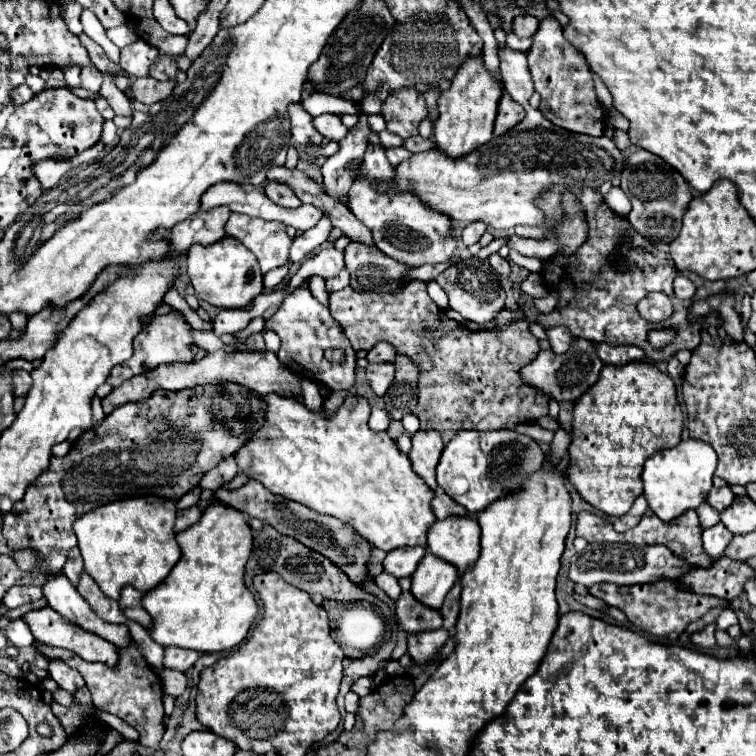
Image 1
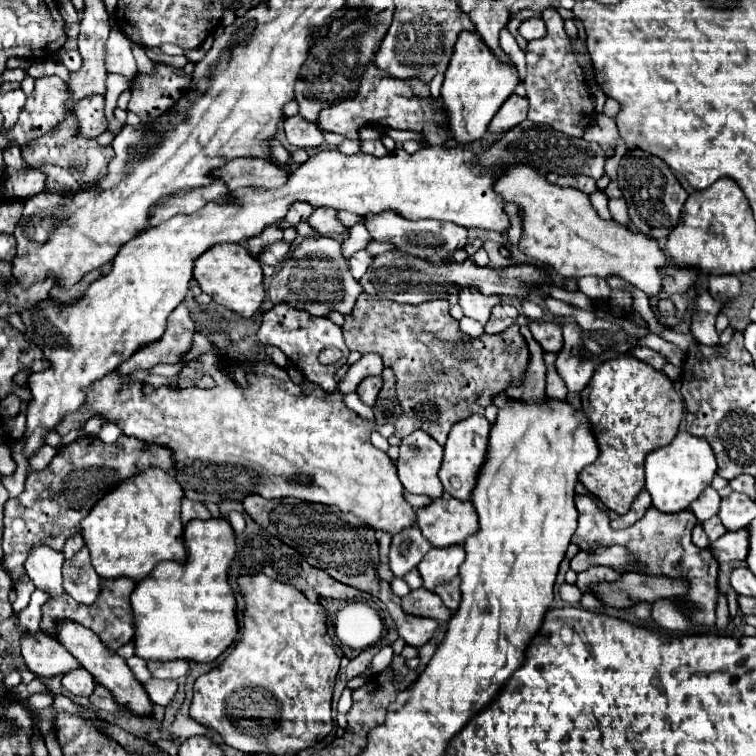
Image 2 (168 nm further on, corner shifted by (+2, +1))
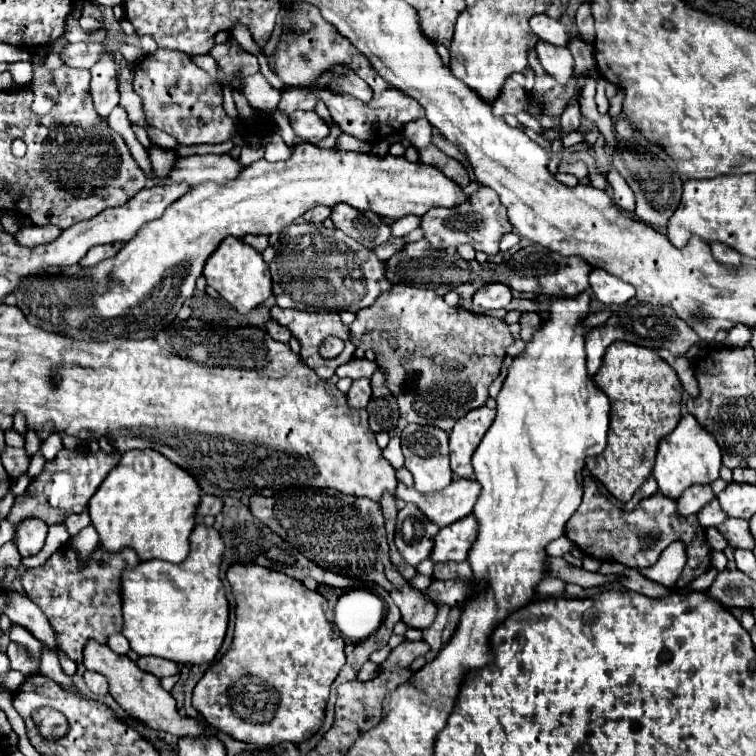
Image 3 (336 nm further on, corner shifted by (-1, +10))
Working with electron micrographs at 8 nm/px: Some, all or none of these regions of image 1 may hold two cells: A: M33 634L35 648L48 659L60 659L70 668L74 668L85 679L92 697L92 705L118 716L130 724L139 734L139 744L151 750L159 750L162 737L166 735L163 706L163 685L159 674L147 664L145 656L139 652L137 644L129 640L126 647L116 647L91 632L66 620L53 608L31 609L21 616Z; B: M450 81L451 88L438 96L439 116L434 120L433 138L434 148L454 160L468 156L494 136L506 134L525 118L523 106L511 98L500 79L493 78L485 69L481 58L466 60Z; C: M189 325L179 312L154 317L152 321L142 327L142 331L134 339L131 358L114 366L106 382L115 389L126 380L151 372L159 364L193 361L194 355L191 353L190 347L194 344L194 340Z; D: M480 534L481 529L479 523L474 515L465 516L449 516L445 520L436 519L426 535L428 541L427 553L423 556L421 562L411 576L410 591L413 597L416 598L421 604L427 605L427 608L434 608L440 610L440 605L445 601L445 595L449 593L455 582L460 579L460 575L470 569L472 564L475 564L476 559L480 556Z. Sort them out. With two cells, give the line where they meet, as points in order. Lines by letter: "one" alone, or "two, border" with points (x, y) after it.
A: two, border (117, 647), (117, 660), (113, 665), (85, 660), (63, 647), (45, 645), (36, 648)
B: two, border (504, 89), (498, 99), (493, 120), (494, 135)
C: one
D: two, border (427, 552), (429, 551), (449, 562), (459, 575)

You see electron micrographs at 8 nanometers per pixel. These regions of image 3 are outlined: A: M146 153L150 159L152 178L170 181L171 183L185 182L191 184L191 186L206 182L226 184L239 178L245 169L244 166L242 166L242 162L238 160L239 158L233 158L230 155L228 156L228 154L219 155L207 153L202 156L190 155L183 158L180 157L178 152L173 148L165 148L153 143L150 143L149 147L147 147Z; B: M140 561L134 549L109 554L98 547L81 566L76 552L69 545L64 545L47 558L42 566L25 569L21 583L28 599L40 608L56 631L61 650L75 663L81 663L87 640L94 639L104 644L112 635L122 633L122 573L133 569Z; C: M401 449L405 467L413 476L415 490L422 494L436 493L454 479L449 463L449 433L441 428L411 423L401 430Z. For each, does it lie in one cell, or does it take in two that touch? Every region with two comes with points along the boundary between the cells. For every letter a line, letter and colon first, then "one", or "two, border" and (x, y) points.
A: two, border (181, 157), (171, 170), (170, 180)
B: one
C: one

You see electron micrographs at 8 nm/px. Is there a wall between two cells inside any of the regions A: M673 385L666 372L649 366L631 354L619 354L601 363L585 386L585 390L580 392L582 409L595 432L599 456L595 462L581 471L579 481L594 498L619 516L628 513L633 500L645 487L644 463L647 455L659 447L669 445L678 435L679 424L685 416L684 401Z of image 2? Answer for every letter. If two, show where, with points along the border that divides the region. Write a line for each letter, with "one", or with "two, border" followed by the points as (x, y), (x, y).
A: one

